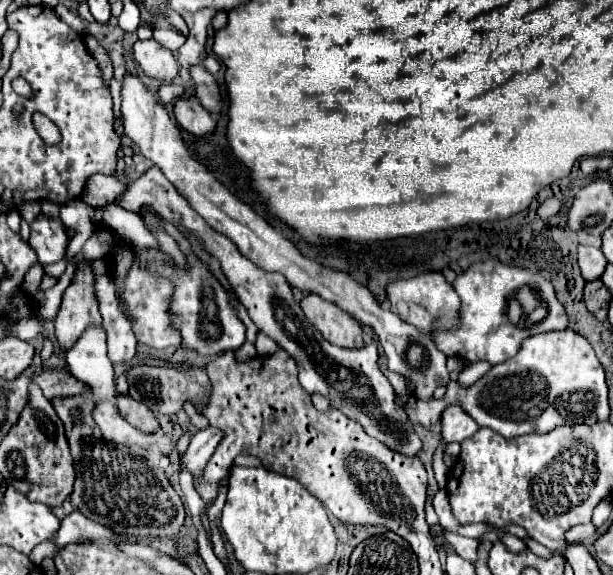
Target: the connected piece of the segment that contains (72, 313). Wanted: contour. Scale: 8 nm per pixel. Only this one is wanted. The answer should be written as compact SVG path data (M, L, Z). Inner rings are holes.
M89 260L77 262L73 282L63 294L63 304L55 318L55 334L63 350L69 350L83 330L91 324L101 324L101 314L95 296L95 274Z

